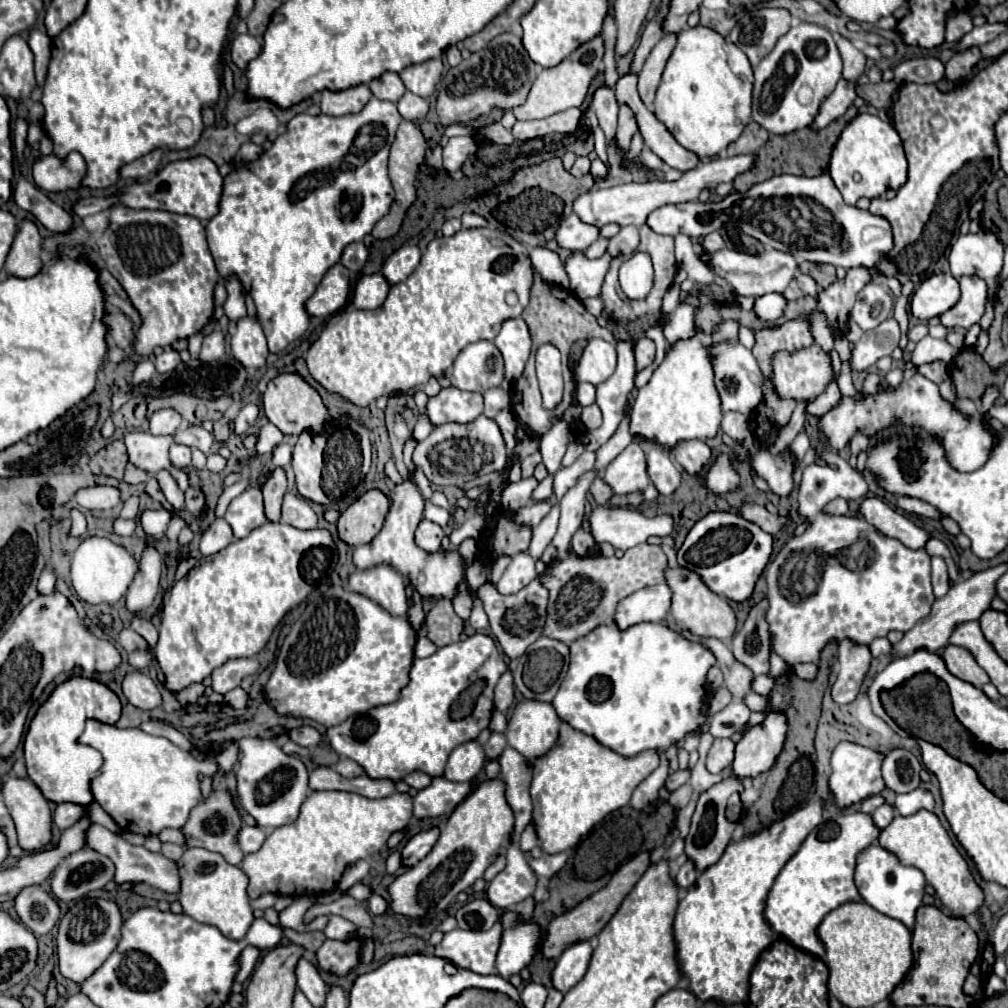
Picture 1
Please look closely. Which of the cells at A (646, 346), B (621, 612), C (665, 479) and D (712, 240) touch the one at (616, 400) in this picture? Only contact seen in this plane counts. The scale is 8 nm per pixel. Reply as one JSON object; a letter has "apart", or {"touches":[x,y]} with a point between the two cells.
{"A":{"touches":[635,356]},"B":"apart","C":"apart","D":"apart"}

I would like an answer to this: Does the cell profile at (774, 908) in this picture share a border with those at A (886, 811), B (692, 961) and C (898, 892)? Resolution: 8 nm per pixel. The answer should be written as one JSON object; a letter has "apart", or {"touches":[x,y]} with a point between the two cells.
{"A":{"touches":[874,823]},"B":{"touches":[774,882]},"C":{"touches":[855,865]}}

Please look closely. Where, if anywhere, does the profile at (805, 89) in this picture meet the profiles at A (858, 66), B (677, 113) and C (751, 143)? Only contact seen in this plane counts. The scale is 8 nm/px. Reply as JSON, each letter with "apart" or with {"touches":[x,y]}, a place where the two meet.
{"A":{"touches":[838,53]},"B":{"touches":[751,104]},"C":{"touches":[761,126]}}

